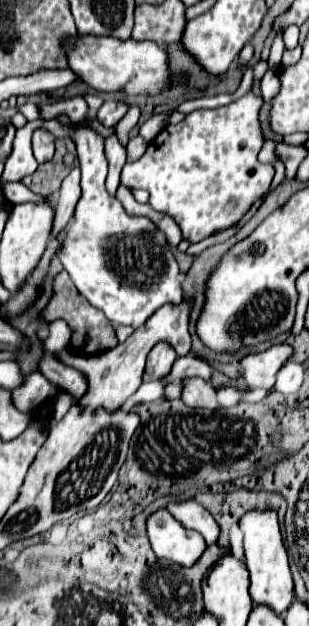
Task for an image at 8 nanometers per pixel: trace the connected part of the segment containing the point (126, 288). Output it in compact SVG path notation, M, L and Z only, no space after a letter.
M62 128L62 136L70 136L76 142L77 158L80 160L80 170L82 170L82 198L76 204L74 222L70 224L70 230L66 232L64 238L58 238L62 244L58 258L64 264L66 272L72 276L82 296L92 306L102 310L114 326L124 324L124 326L140 328L164 304L174 304L174 306L182 304L184 292L180 286L180 272L178 272L176 258L164 234L148 218L128 216L122 204L106 192L104 178L106 178L108 162L104 158L104 138L90 128Z

